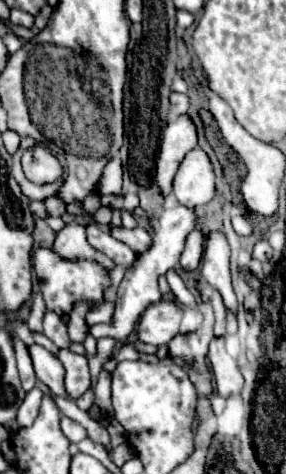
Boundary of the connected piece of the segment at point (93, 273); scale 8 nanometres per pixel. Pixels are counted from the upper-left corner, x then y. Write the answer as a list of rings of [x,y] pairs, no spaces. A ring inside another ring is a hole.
[[[38,248],[32,252],[32,266],[46,308],[54,310],[56,314],[70,314],[72,304],[78,300],[94,300],[96,304],[102,304],[102,294],[110,286],[108,270],[98,266],[98,262],[62,262],[62,258],[46,248]]]

